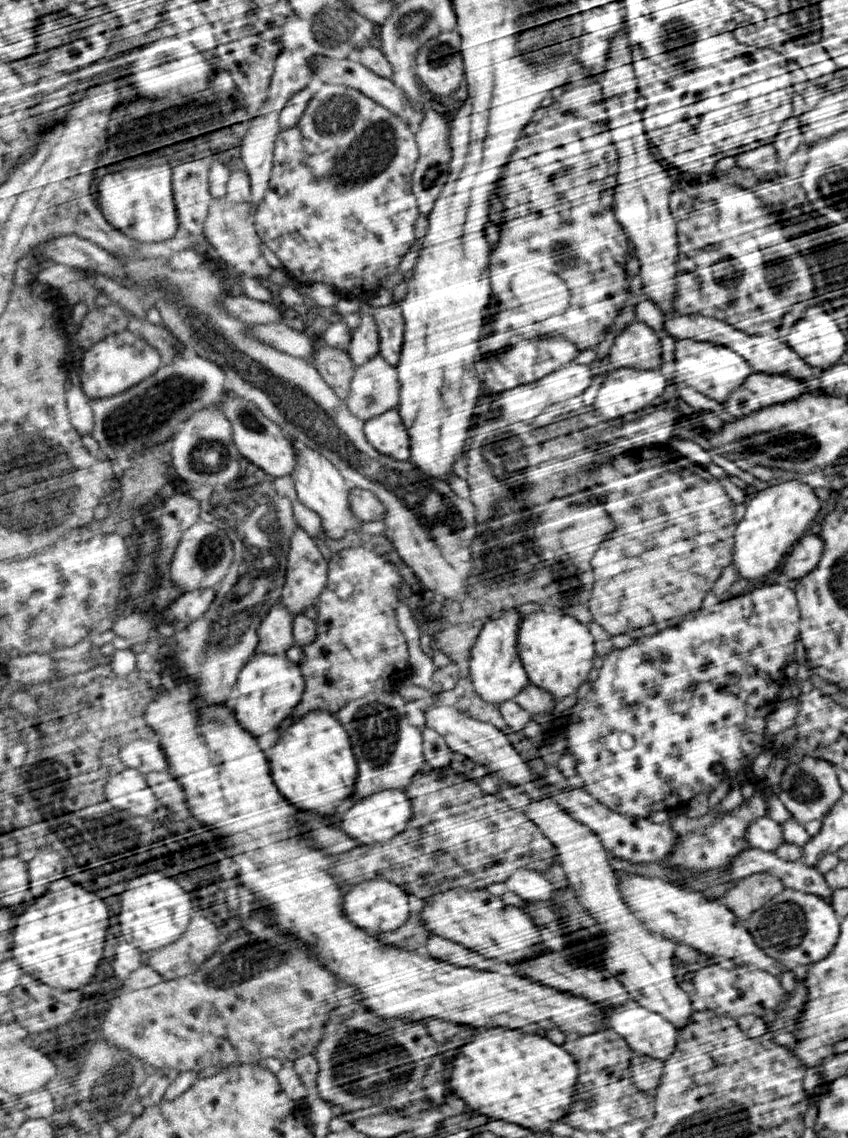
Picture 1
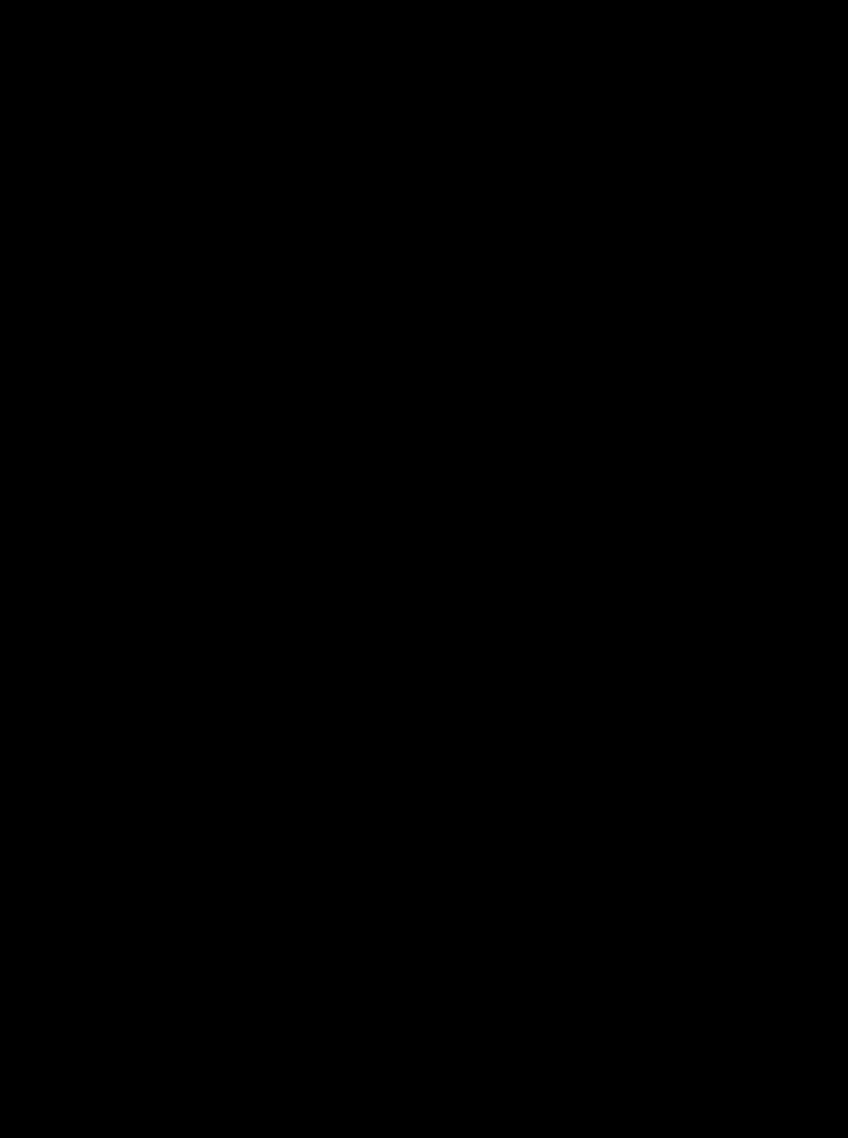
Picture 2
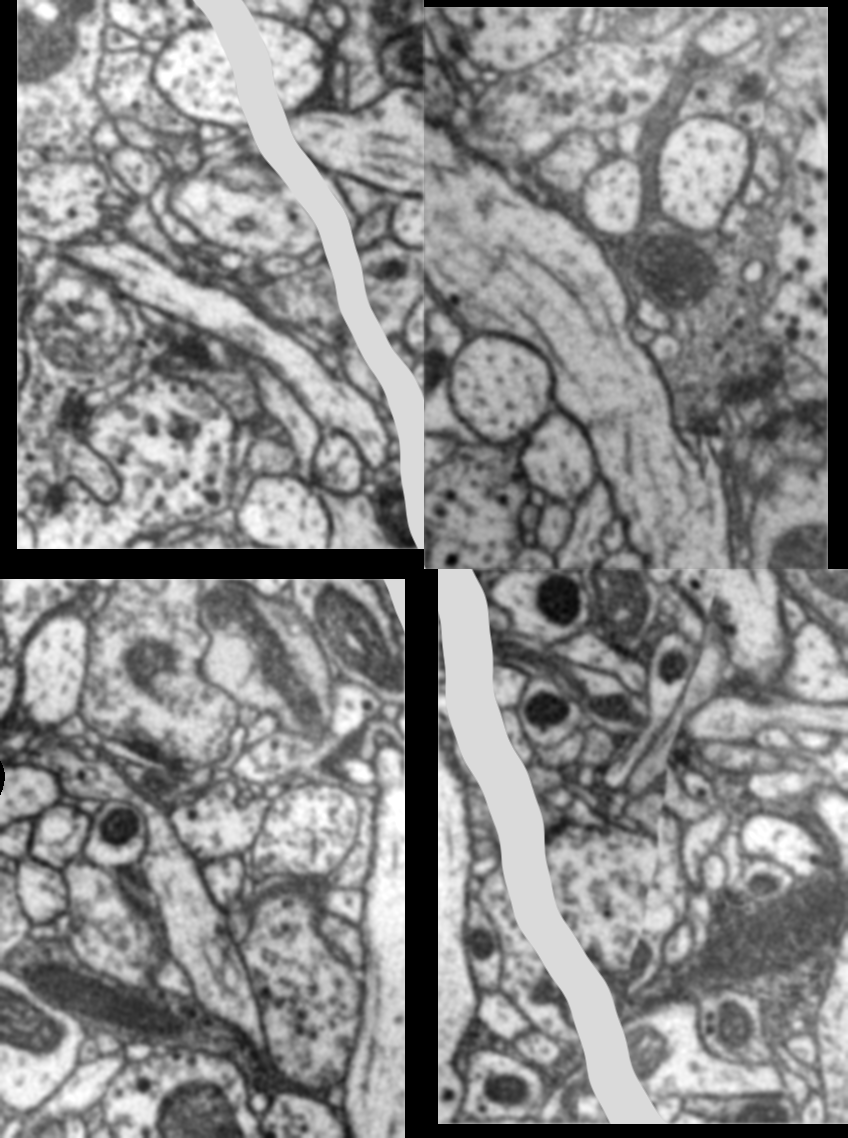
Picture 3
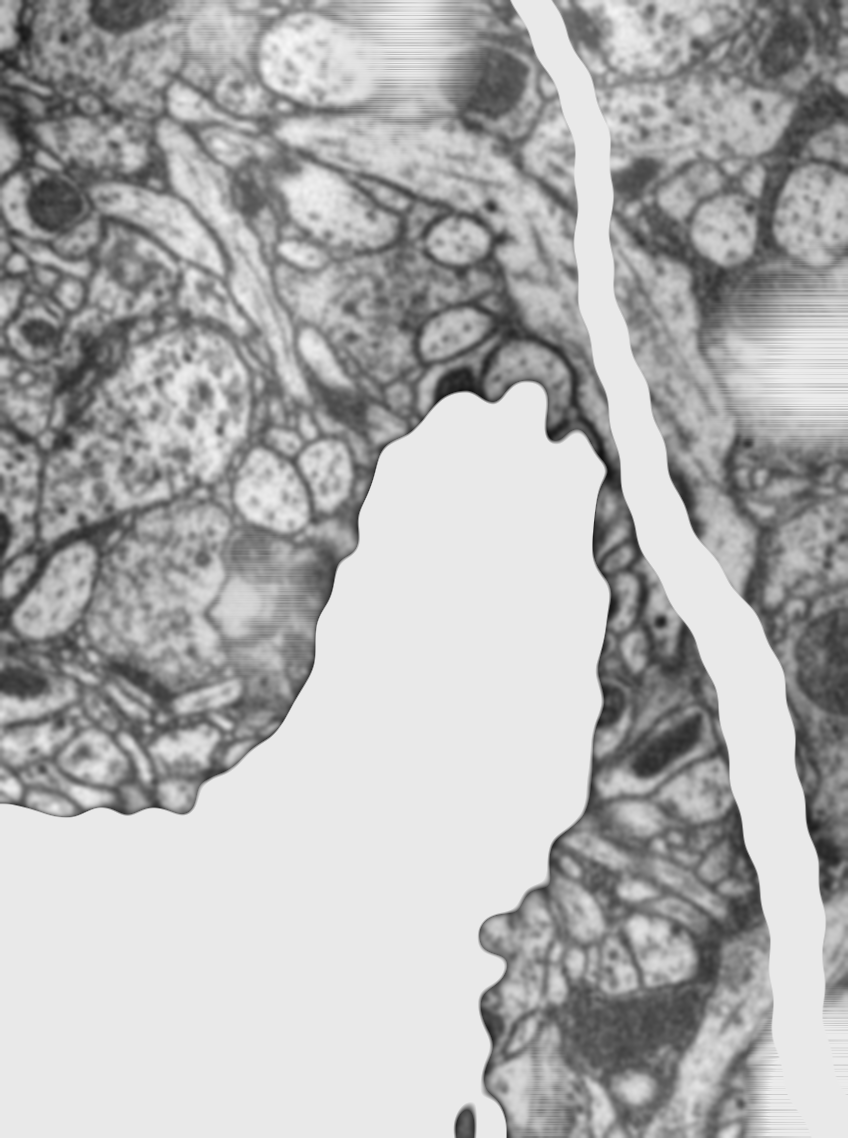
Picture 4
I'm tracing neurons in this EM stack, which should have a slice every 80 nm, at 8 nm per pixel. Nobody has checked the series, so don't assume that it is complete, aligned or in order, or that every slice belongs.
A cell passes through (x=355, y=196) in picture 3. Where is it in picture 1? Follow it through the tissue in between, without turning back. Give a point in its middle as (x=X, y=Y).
(x=451, y=952)

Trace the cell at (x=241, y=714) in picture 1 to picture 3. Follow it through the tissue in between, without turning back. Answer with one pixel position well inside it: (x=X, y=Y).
(x=559, y=457)

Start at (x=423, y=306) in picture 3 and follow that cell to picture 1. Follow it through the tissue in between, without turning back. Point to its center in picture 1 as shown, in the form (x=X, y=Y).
(x=377, y=818)

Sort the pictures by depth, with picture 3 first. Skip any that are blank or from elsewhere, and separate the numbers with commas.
3, 4, 1

